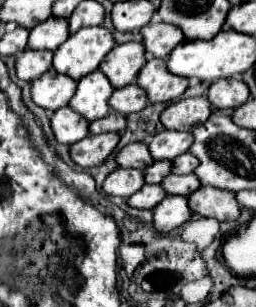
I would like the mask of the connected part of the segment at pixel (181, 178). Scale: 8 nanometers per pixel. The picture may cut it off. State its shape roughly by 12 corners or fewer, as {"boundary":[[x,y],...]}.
{"boundary":[[195,173],[167,175],[161,185],[169,195],[189,195],[201,187]]}

